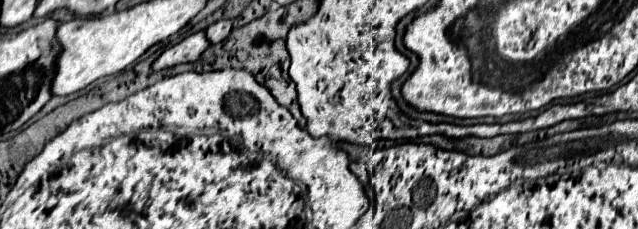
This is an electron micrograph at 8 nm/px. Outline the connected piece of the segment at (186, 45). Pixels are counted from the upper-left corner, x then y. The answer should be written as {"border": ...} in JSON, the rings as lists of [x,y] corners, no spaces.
{"border":[[[196,32],[186,36],[182,42],[178,42],[172,48],[166,48],[152,64],[152,70],[164,70],[170,68],[174,64],[182,64],[182,62],[196,62],[200,58],[200,54],[210,46],[210,42],[206,40],[204,32]]]}

